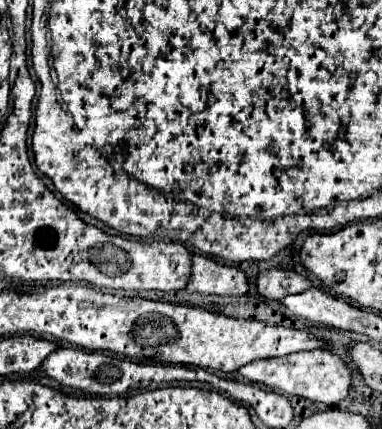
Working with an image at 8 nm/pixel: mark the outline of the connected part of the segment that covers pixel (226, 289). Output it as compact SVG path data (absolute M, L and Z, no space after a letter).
M193 256L191 268L191 280L187 284L189 292L217 296L241 296L249 292L247 276L235 266L227 266L205 256Z

